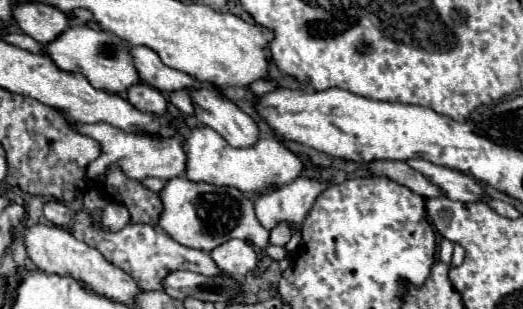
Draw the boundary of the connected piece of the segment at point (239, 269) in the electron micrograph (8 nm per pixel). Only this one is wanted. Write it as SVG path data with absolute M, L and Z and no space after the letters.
M228 240L220 244L220 248L214 248L210 258L224 274L230 274L238 280L242 280L258 266L258 256L254 248L246 244L246 240Z

